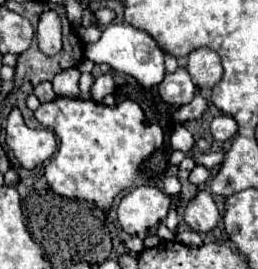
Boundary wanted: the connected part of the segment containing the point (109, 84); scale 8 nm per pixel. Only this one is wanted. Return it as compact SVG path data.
M108 73L106 75L98 75L96 83L92 85L92 99L100 101L102 97L114 93L114 89L116 89L116 83L114 83L112 75L108 75Z

